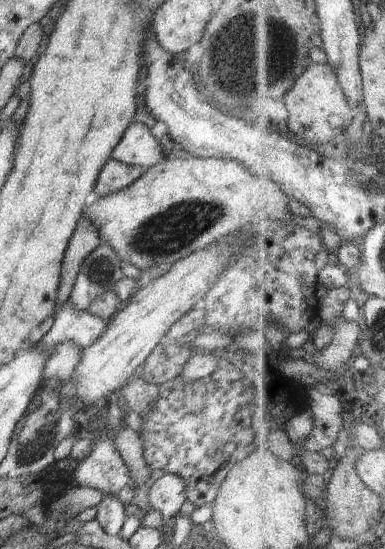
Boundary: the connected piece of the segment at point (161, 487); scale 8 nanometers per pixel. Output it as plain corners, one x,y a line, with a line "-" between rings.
170,473
159,478
147,495
148,509
154,508
162,513
165,521
174,518
188,500
183,480

